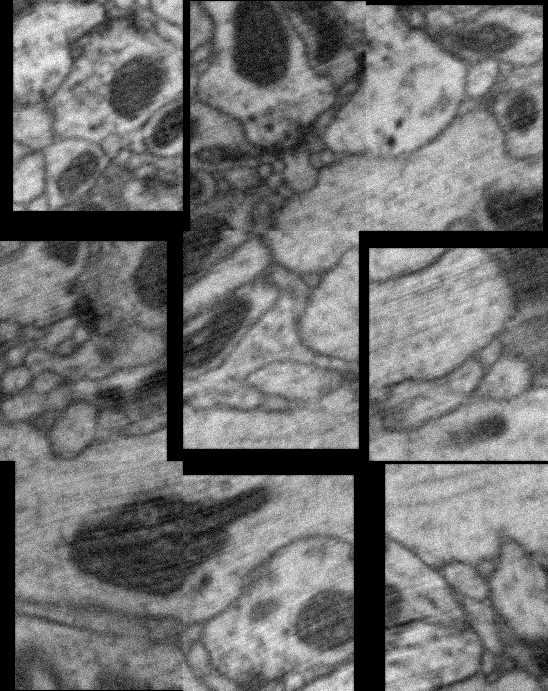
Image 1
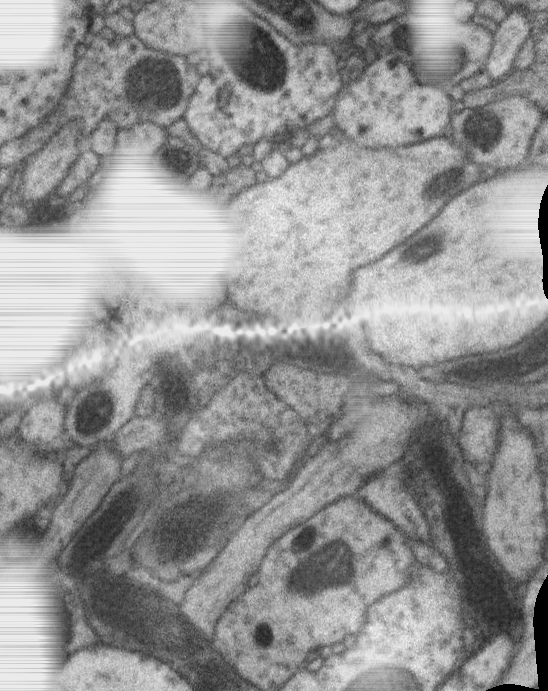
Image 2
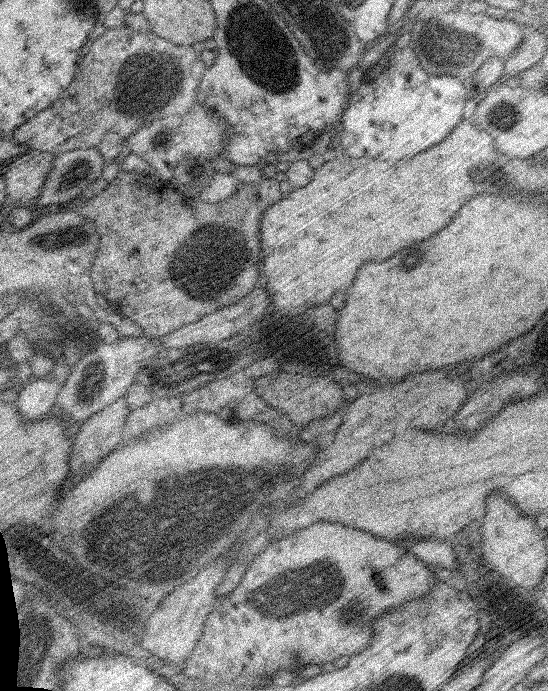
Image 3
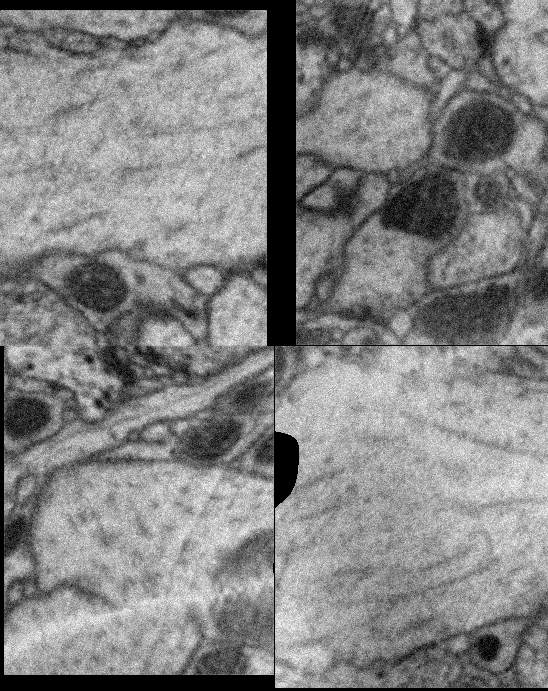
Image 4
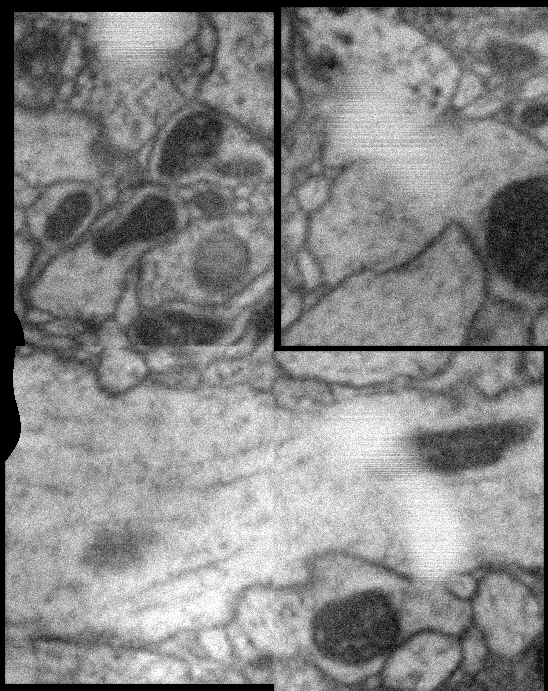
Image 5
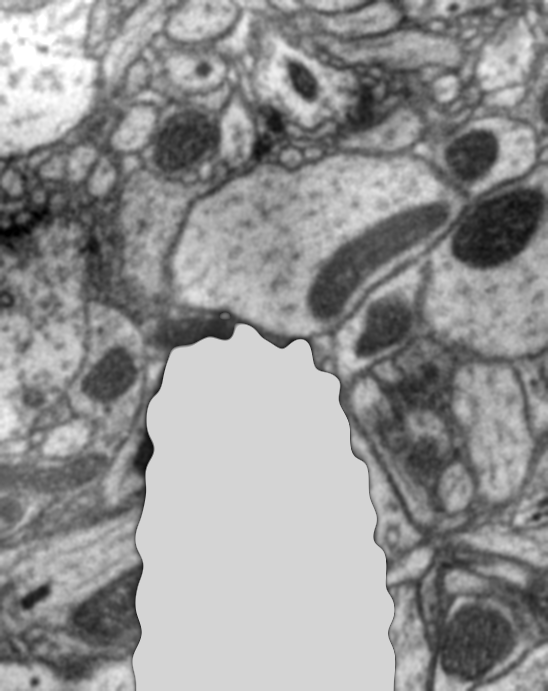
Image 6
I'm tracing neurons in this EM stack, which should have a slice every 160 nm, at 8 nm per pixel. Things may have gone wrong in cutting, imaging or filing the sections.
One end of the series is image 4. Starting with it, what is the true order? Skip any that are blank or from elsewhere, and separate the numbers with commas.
4, 5, 1, 3, 2, 6

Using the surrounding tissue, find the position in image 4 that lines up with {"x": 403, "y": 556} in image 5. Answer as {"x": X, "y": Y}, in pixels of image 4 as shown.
{"x": 144, "y": 225}

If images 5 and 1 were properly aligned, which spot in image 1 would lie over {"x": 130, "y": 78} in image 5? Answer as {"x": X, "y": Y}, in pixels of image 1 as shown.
{"x": 134, "y": 46}

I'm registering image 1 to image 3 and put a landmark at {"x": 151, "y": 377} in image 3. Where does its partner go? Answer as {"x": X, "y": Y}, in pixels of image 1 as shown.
{"x": 117, "y": 402}

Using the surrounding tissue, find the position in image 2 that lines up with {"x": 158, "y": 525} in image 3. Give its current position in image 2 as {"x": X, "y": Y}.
{"x": 172, "y": 527}

